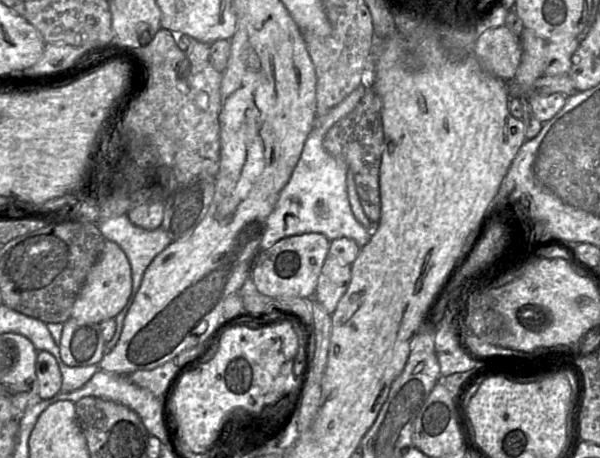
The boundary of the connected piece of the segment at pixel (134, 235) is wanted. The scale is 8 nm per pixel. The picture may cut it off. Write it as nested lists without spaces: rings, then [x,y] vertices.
[[[127,215],[106,219],[97,225],[106,240],[115,242],[127,256],[132,273],[130,297],[136,295],[152,260],[172,241],[161,228],[146,230],[131,223]]]

